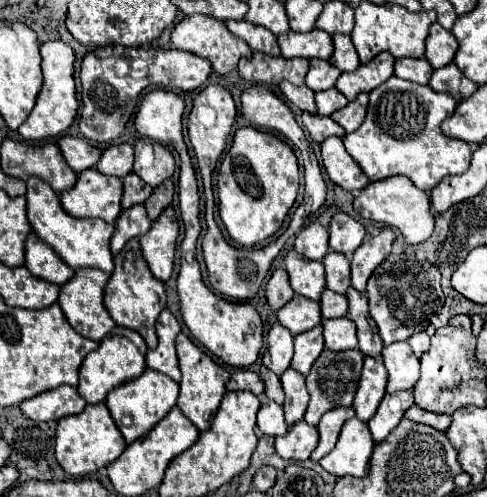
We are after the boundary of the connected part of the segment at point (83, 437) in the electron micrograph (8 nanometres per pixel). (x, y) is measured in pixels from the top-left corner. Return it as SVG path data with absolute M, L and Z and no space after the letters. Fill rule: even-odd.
M101 402L97 406L89 404L81 414L65 416L59 420L57 438L55 438L55 458L69 476L89 476L99 468L111 464L125 450L127 442L115 426L107 406Z

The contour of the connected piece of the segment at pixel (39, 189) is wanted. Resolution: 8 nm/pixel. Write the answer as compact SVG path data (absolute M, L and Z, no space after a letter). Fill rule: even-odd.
M41 178L27 180L25 196L27 196L27 218L33 226L33 232L39 234L43 242L53 246L53 250L57 250L57 254L71 268L99 268L107 274L113 272L113 254L109 250L109 242L115 232L115 226L109 226L107 222L97 222L91 218L73 218L65 214L65 210L61 208L59 196Z

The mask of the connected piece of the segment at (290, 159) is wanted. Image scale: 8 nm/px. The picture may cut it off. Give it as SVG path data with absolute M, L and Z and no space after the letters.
M251 126L239 128L221 162L217 188L219 216L229 236L237 244L251 248L273 236L281 228L289 208L295 204L299 190L297 158L289 144L279 140L275 134L261 132Z

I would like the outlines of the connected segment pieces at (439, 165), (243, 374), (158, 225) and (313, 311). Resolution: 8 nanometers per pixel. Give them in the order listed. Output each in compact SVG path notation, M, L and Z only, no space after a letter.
M391 76L369 94L363 124L355 132L345 134L343 142L349 156L361 166L369 180L383 180L401 174L413 180L413 184L421 190L429 192L443 176L461 174L471 164L469 144L457 138L447 138L439 128L441 122L455 112L455 108L457 102L449 94Z
M237 370L227 382L227 390L249 390L249 392L261 396L265 392L265 384L255 372L251 372L251 370Z
M169 206L153 222L151 230L139 238L143 256L153 272L153 276L161 282L167 282L171 278L177 236L179 236L179 224L177 224L173 208Z
M295 294L293 300L289 300L281 310L277 310L277 318L279 318L279 324L289 328L295 336L311 330L323 320L319 304L299 294Z

